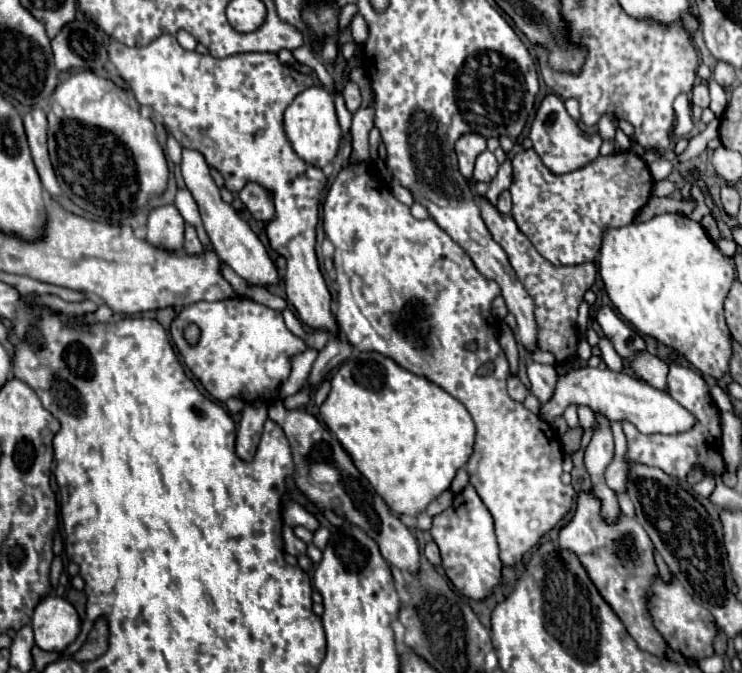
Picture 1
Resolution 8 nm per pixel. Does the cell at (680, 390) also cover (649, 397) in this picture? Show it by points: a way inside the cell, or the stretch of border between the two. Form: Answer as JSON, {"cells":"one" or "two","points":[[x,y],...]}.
{"cells":"two","points":[[694,428],[698,418],[690,410],[687,410],[686,407],[681,406],[680,402],[671,398],[667,391]]}

